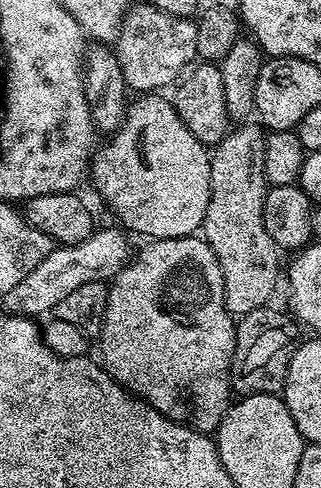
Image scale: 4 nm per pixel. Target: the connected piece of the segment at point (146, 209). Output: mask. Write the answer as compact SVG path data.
M158 92L139 95L128 104L125 120L94 150L89 166L89 181L95 184L99 197L115 212L124 230L140 233L143 239L177 239L198 234L203 227L205 211L209 207L209 175L211 159L208 146L201 144L181 123L175 106Z

